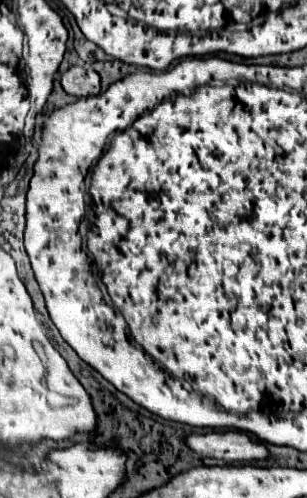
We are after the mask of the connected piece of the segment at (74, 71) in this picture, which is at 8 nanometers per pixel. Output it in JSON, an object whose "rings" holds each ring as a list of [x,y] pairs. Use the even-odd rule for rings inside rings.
{"rings":[[[70,67],[62,75],[62,87],[74,97],[90,97],[102,91],[100,75],[92,67]]]}

